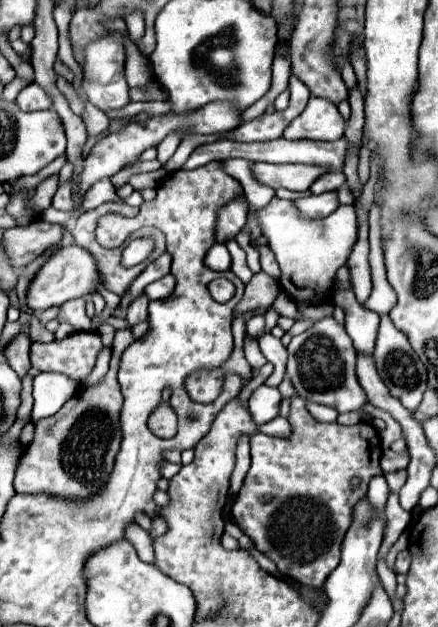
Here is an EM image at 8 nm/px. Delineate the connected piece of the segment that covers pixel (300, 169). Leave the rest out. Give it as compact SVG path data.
M255 163L255 175L261 183L279 189L285 187L289 191L307 191L319 175L329 173L333 169L321 165L271 165L271 163Z

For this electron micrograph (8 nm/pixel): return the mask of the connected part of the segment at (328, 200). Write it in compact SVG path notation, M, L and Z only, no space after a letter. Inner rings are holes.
M329 191L323 195L309 195L309 197L297 199L295 205L305 217L321 219L331 215L339 207L339 199L337 199L337 191Z

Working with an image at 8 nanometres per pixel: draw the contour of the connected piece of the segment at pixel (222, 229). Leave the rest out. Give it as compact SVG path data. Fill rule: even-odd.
M247 201L225 205L217 221L217 241L223 243L227 239L233 239L245 227L245 219L247 219Z

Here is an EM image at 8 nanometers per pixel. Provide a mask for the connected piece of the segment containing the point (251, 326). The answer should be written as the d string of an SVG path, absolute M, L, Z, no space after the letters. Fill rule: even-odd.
M263 315L251 317L251 321L247 323L247 333L249 333L251 337L261 337L261 335L265 335L265 317L263 317Z

